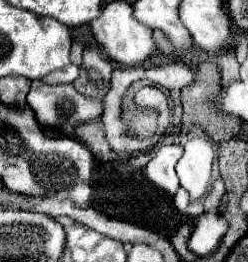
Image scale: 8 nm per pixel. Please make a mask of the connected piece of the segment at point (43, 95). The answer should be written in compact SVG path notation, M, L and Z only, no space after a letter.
M43 80L31 82L27 104L41 126L61 128L69 136L79 124L99 118L103 112L101 100L85 98L71 84L51 86Z

